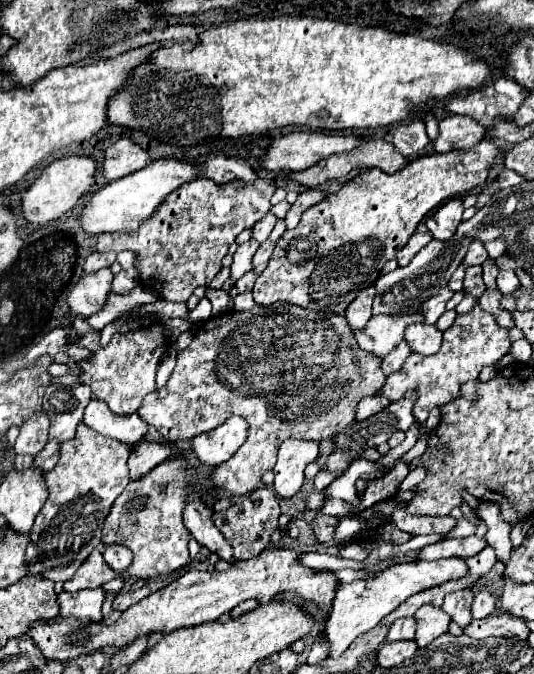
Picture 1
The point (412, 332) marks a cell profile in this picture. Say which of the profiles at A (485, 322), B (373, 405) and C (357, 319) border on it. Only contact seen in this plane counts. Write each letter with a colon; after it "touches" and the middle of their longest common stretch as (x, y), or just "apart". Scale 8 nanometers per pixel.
A: touches (433, 352)
B: apart
C: apart

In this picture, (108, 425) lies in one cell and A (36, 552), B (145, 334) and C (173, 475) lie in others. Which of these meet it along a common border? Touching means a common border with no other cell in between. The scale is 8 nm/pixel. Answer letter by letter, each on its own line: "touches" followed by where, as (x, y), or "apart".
A: touches (105, 435)
B: touches (110, 409)
C: apart

